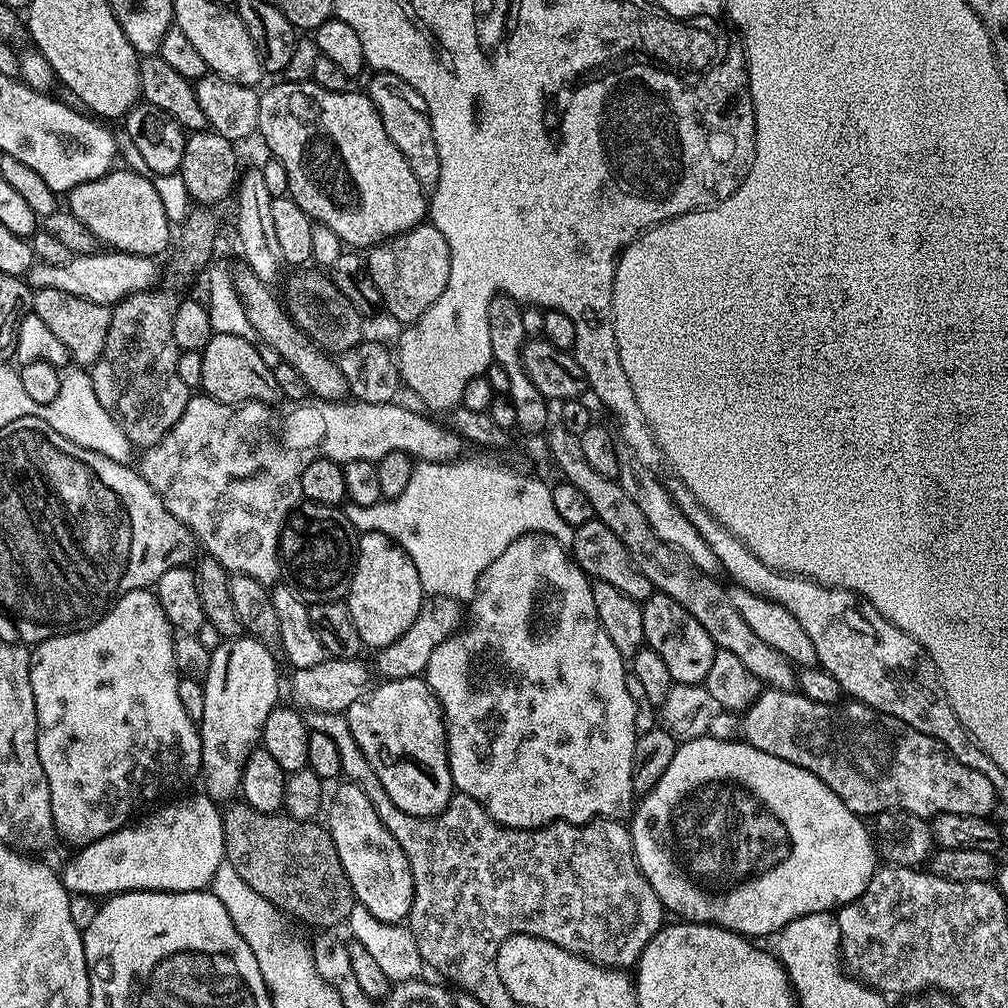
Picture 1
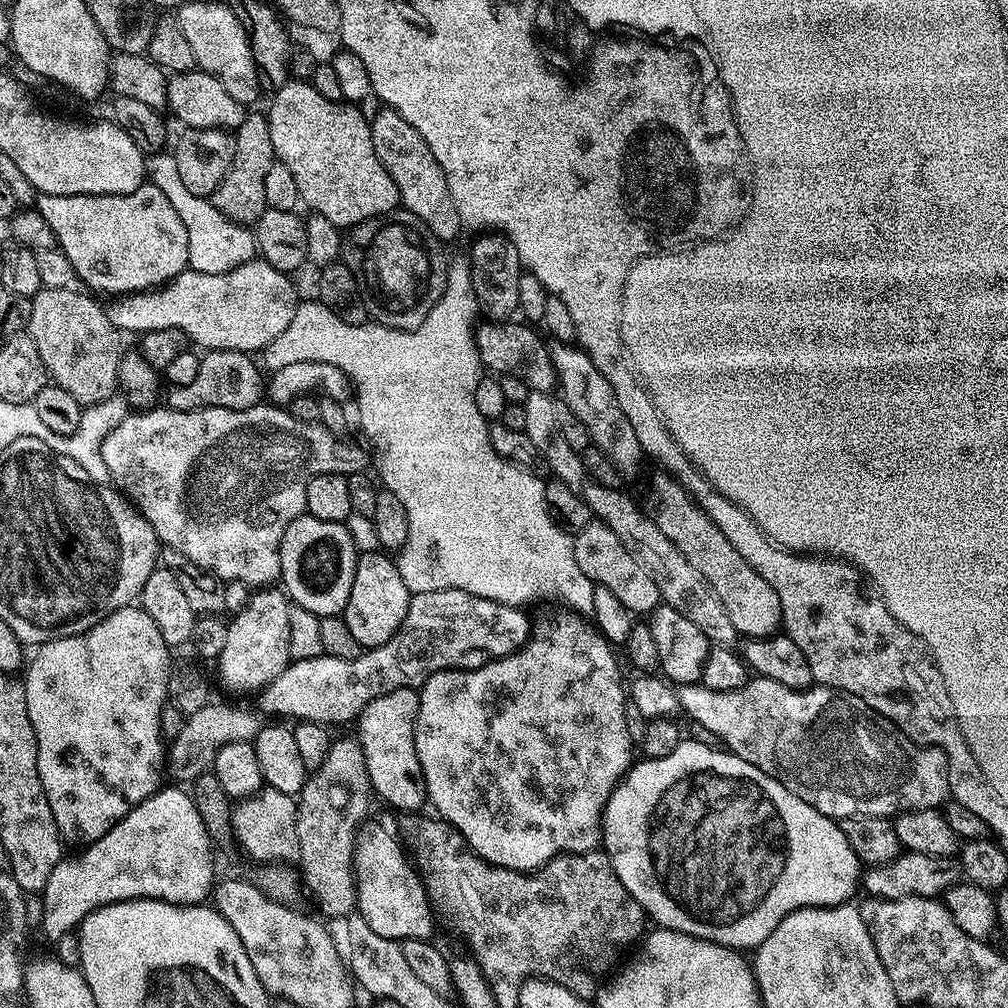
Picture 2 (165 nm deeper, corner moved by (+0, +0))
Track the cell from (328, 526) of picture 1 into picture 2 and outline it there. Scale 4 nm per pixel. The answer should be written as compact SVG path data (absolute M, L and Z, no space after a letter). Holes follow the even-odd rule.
M307 514L294 518L294 522L286 526L286 534L282 534L280 543L280 580L283 591L291 603L302 606L319 617L338 616L343 613L350 598L350 586L354 586L354 570L358 555L356 540L348 527L347 523L322 522L322 518L314 518Z

